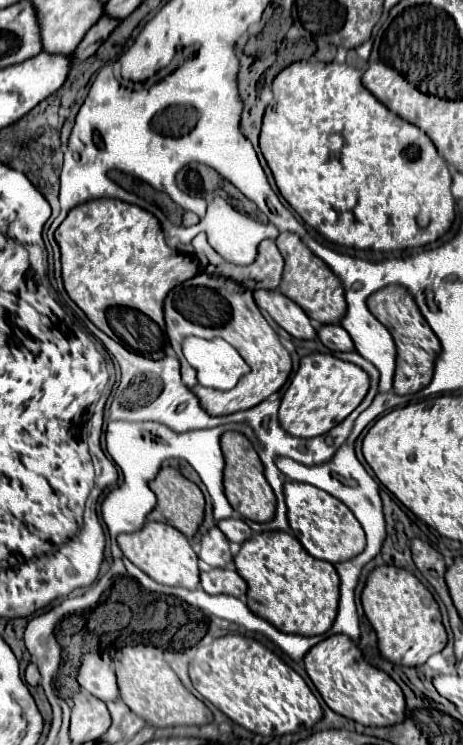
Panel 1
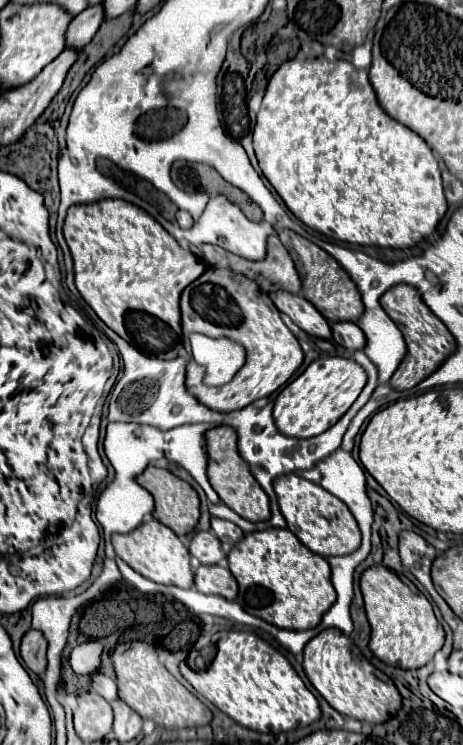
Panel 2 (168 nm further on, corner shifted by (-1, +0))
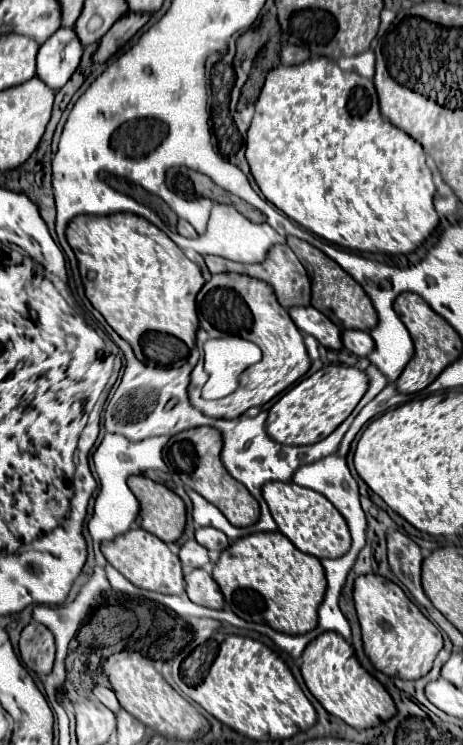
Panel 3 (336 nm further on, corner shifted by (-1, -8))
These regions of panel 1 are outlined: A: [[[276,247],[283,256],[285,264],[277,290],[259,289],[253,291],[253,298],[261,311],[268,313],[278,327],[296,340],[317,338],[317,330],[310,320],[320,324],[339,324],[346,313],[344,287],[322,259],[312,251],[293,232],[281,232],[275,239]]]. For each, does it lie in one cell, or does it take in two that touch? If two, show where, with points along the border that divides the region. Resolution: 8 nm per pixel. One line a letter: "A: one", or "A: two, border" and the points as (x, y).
A: two, border (277, 291), (289, 297), (310, 319)

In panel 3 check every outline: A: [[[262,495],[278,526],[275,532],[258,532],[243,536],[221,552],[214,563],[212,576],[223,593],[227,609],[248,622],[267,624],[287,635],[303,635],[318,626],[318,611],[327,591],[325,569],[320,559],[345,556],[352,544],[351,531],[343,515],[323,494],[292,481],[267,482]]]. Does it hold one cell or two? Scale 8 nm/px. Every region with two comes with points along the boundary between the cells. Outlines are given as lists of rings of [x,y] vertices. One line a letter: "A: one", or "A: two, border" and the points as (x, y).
A: two, border (277, 531), (280, 531), (296, 547), (319, 559)

